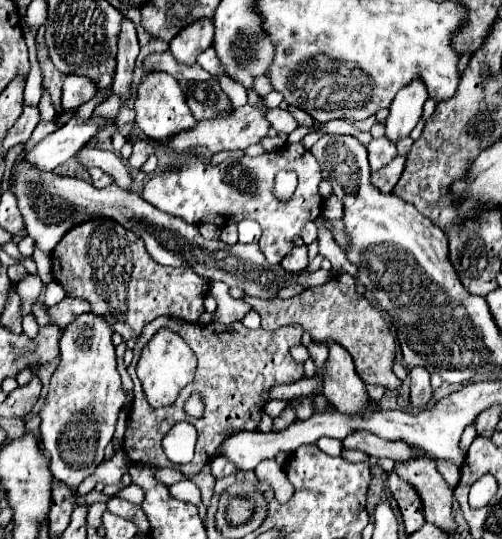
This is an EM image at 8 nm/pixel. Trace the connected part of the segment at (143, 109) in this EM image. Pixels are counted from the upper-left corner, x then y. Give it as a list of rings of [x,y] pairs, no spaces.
[[[148,74],[144,78],[144,82],[138,88],[138,96],[134,100],[134,108],[136,108],[136,126],[140,130],[146,132],[148,138],[158,140],[158,142],[168,142],[172,136],[176,136],[178,132],[184,130],[192,130],[196,126],[196,120],[186,104],[186,96],[182,92],[182,88],[178,86],[178,82],[166,74]]]

